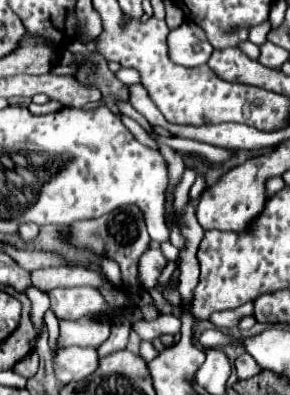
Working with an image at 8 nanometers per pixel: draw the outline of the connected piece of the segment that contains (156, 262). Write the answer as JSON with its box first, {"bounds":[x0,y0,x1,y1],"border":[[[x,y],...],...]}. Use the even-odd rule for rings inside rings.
{"bounds":[139,248,167,290],"border":[[[149,248],[141,260],[139,260],[139,278],[141,278],[141,284],[145,290],[153,290],[155,288],[155,282],[157,282],[157,276],[161,272],[161,268],[165,266],[167,258],[161,254],[161,250],[153,250]]]}

